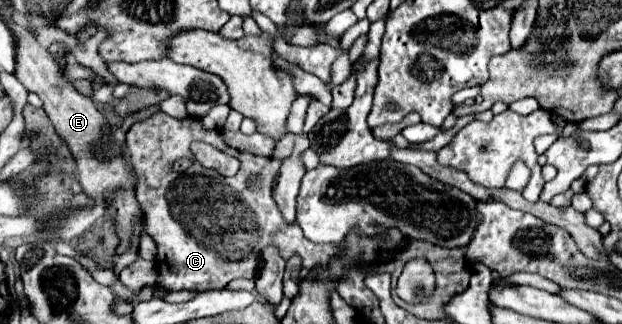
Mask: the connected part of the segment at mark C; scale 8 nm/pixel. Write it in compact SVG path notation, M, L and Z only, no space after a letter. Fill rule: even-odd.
M160 111L160 113L152 115L150 119L132 125L132 129L126 135L126 147L130 151L132 165L138 175L136 201L140 201L140 207L144 209L144 227L156 243L156 269L158 269L156 283L166 291L208 291L208 289L222 289L232 279L238 279L238 277L252 279L258 271L260 253L266 247L276 247L280 257L284 257L284 259L290 259L294 253L298 253L302 257L302 265L306 269L326 267L330 263L330 259L336 257L336 253L344 251L344 247L346 247L344 243L316 245L302 235L302 229L298 225L284 223L282 213L278 211L278 207L272 199L272 185L274 185L274 179L280 169L278 159L236 151L224 143L220 131L204 131L202 123L192 117L174 119ZM192 141L204 141L204 143L236 157L242 163L240 171L234 177L222 177L216 171L202 167L198 161L192 159L192 153L190 153ZM178 159L190 159L192 165L186 171L174 171L172 165ZM254 175L260 177L260 189L248 187L248 181Z

